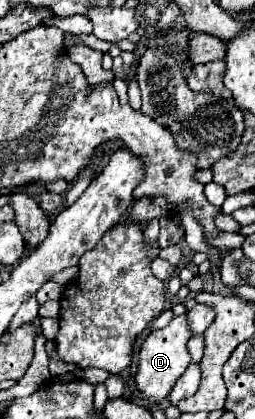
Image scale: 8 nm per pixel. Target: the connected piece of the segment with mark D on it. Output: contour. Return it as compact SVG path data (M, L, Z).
M186 314L174 316L166 328L152 330L148 334L148 338L144 340L144 344L140 348L140 364L138 364L138 374L136 374L138 390L144 394L146 400L158 402L164 396L168 396L170 390L174 388L176 380L184 374L184 370L192 362L192 356L186 348L186 342L190 340L190 336L192 336L192 330L188 326Z

